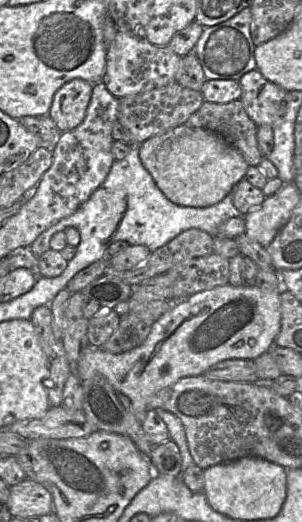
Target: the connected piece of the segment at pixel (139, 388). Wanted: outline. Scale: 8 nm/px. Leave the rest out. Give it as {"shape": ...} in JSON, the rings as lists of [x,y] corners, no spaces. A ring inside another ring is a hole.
{"shape":[[[230,284],[205,290],[175,302],[171,309],[151,325],[145,341],[138,347],[119,354],[89,344],[80,354],[77,376],[86,381],[94,376],[104,377],[116,390],[131,401],[136,418],[147,415],[148,399],[184,377],[205,374],[215,364],[228,359],[252,359],[268,352],[281,329],[280,290],[263,290],[254,284]]]}

